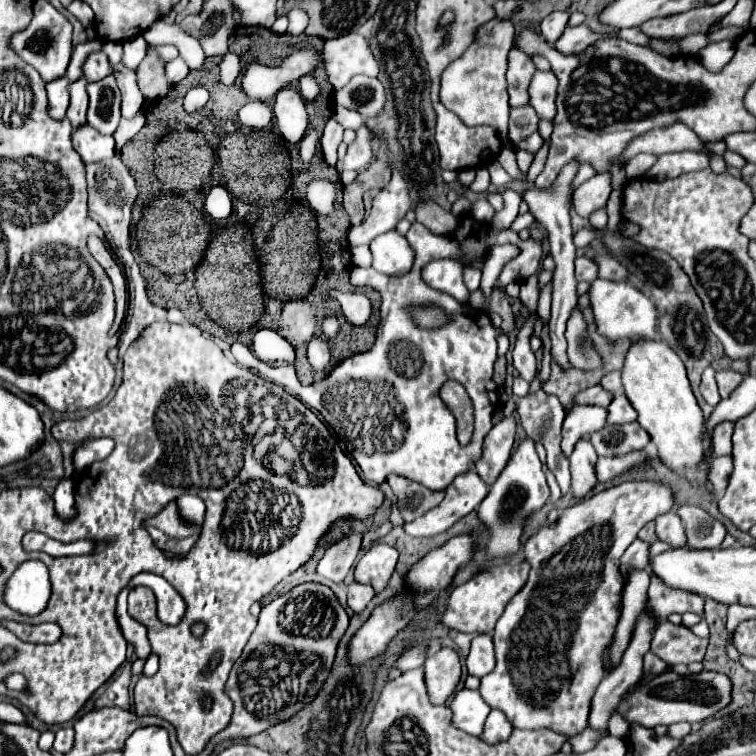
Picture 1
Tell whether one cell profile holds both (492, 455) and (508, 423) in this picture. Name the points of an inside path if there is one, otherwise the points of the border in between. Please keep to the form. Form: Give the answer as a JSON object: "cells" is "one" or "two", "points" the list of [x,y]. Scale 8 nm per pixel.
{"cells":"one","points":[[491,438]]}

